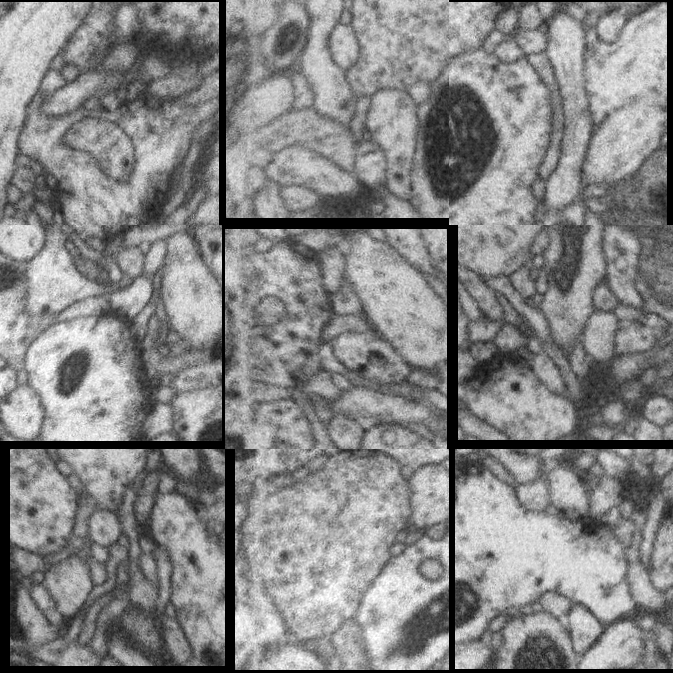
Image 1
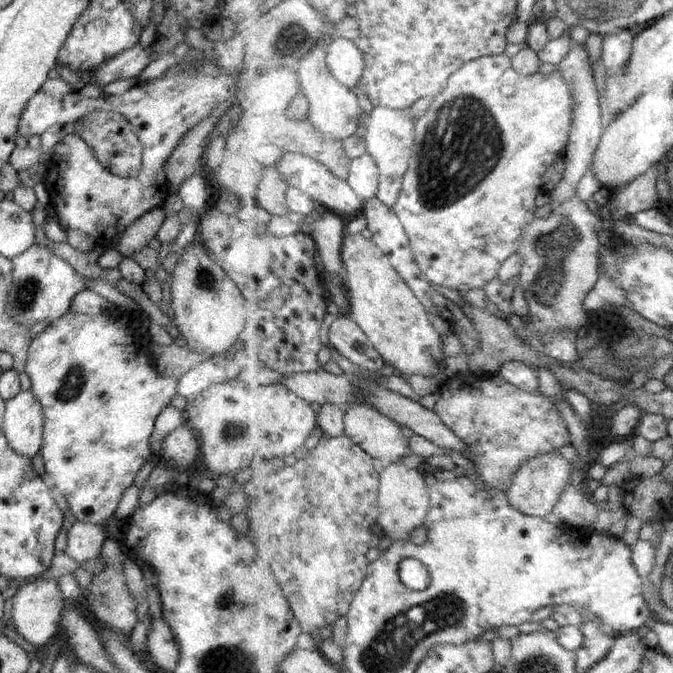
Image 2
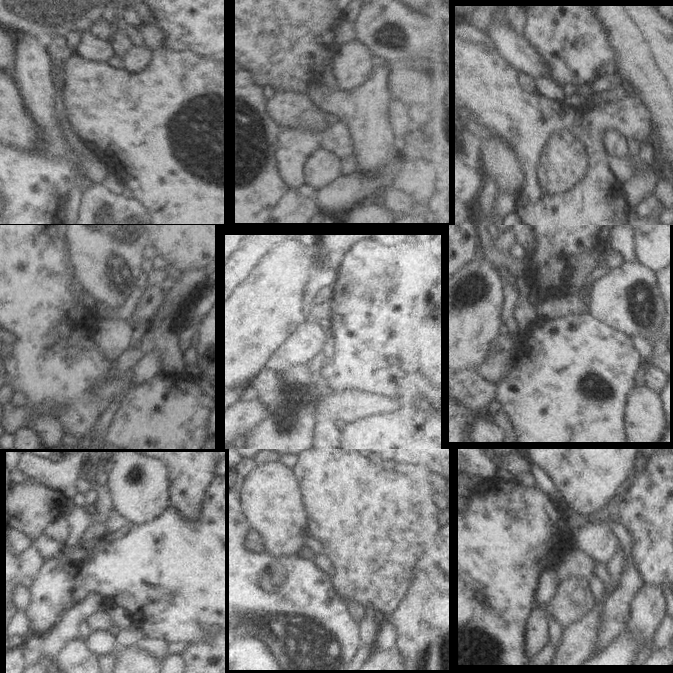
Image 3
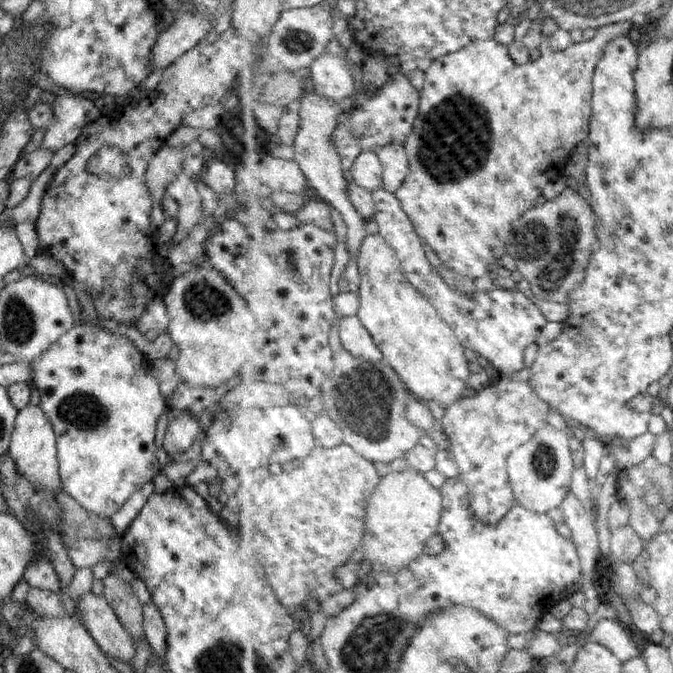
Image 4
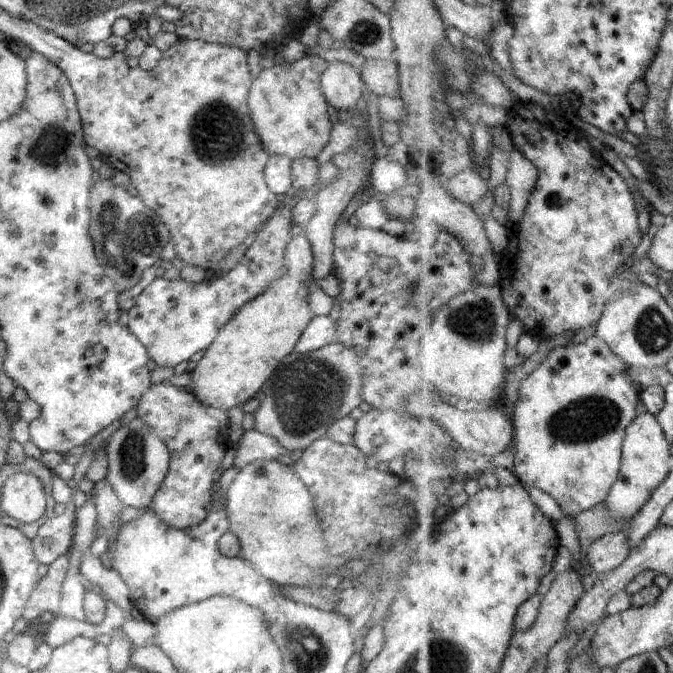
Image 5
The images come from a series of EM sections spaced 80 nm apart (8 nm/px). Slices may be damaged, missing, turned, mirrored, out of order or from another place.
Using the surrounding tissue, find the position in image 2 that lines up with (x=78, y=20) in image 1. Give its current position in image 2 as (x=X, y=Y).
(x=86, y=11)

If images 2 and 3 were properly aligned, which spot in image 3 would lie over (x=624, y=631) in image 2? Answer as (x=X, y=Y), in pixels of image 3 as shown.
(x=43, y=632)

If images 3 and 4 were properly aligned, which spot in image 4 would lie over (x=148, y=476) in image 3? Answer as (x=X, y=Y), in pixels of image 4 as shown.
(x=531, y=466)

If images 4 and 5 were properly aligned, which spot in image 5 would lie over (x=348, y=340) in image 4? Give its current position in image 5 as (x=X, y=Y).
(x=323, y=341)

